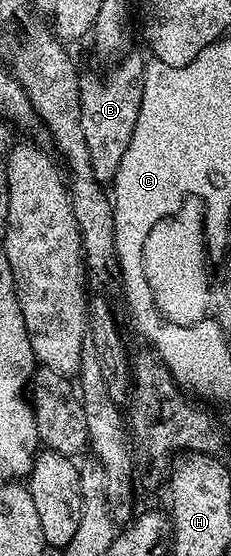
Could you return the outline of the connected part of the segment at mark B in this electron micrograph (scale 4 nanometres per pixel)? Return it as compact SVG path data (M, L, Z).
M126 54L104 76L103 82L83 80L79 84L81 132L85 132L85 148L89 150L93 176L100 184L110 183L114 179L121 156L125 154L125 148L128 147L133 128L137 124L137 112L141 110L145 58L139 54Z

